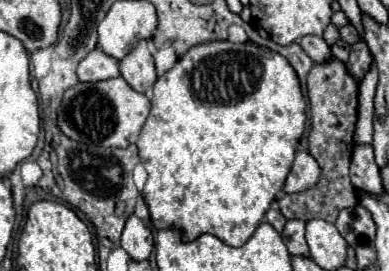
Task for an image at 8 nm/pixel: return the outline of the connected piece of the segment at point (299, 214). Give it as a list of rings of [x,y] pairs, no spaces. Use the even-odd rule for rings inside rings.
[[[331,57],[323,63],[315,63],[313,69],[309,71],[309,75],[307,75],[307,95],[309,95],[309,105],[311,105],[309,153],[321,165],[321,179],[317,181],[317,185],[313,189],[307,189],[303,193],[283,195],[283,199],[279,201],[279,211],[287,219],[311,221],[313,217],[321,217],[329,223],[335,223],[341,207],[355,207],[359,203],[357,189],[351,185],[351,179],[349,179],[349,163],[351,163],[351,151],[353,151],[353,131],[355,131],[355,123],[357,123],[357,91],[359,91],[357,81],[351,77],[345,63],[339,61],[337,57]]]

